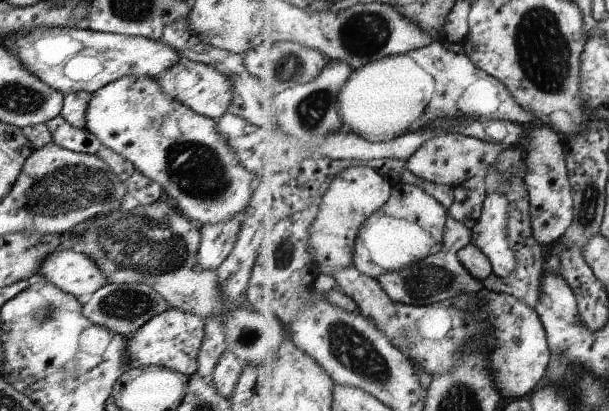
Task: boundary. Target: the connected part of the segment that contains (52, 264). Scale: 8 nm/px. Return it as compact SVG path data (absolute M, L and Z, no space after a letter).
M63 249L52 252L40 266L37 276L46 278L52 285L59 290L72 294L73 296L81 296L81 294L93 294L98 288L109 284L107 275L96 267L94 260L91 260L86 254L77 253L71 249Z

